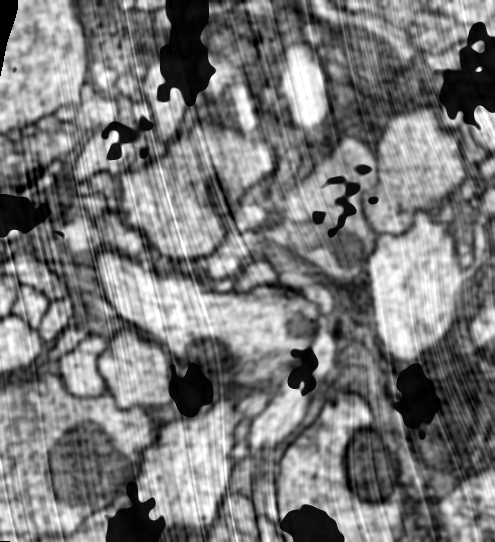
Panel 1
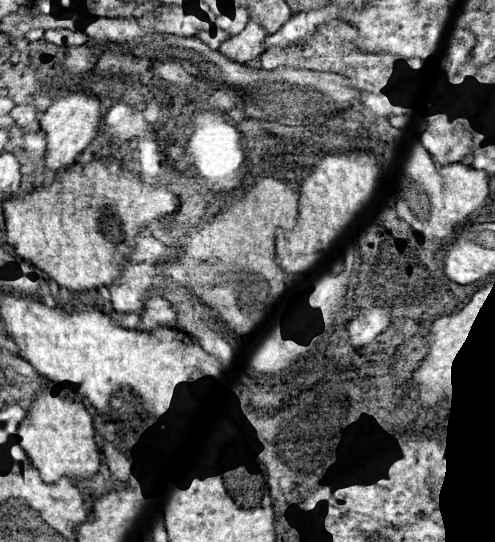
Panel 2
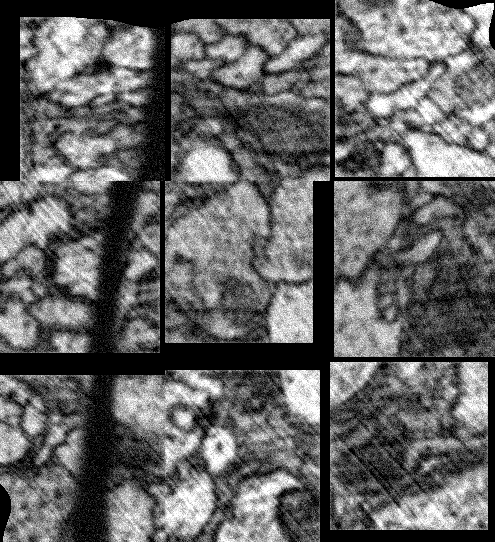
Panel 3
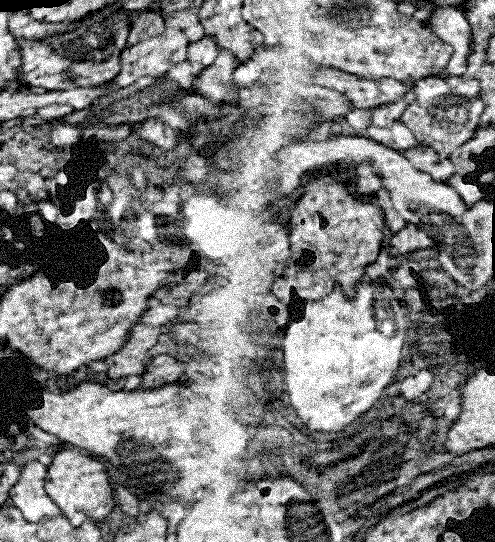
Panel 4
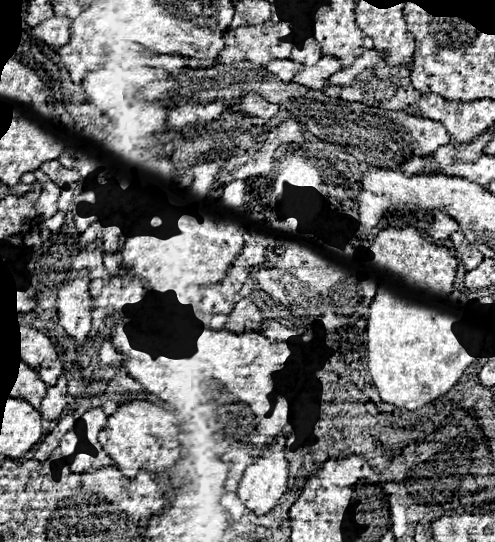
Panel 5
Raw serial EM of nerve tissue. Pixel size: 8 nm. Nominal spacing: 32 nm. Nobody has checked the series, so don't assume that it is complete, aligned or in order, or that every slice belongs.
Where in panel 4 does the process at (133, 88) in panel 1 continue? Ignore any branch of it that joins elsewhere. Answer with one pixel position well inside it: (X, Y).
(33, 182)

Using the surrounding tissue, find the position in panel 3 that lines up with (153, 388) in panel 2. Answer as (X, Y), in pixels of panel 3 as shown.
(131, 417)

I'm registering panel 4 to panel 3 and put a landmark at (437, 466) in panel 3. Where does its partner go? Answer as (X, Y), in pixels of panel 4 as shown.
(427, 477)

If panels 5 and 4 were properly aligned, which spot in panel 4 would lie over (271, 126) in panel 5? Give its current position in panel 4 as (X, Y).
(174, 165)

